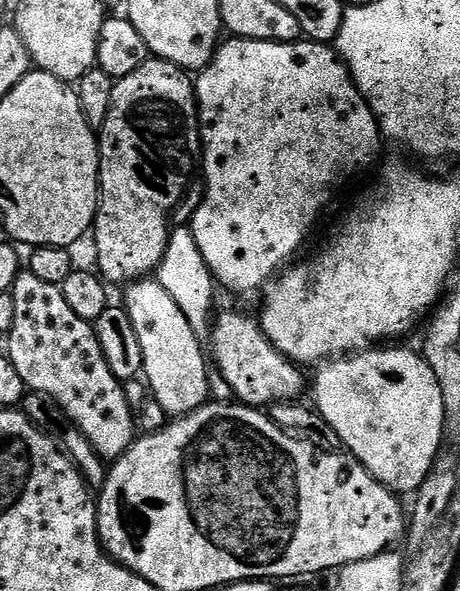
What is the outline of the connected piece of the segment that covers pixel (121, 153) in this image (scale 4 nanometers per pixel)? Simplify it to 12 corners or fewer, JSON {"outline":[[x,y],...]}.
{"outline":[[184,68],[115,80],[100,144],[96,263],[151,276],[202,159]]}

